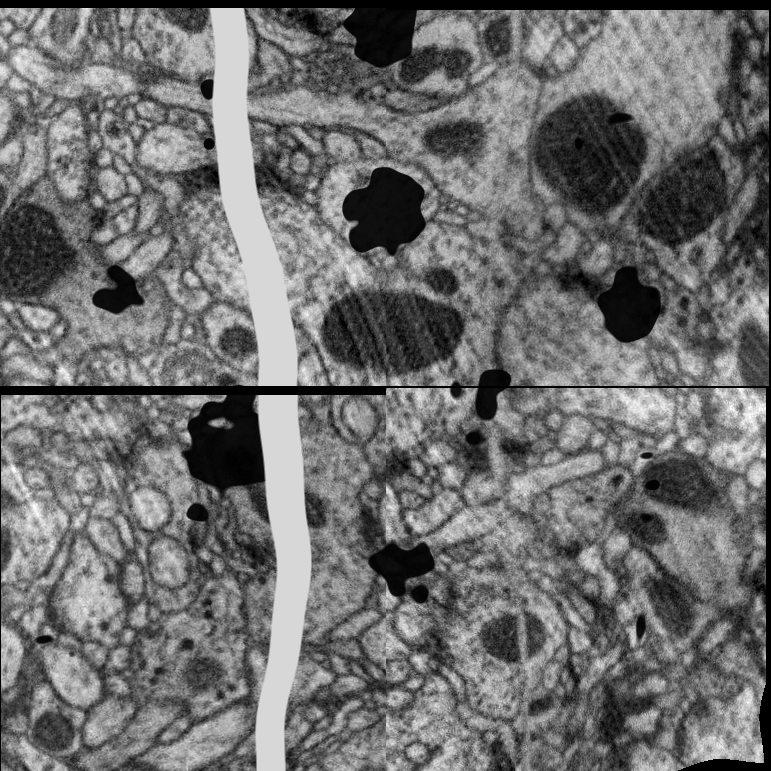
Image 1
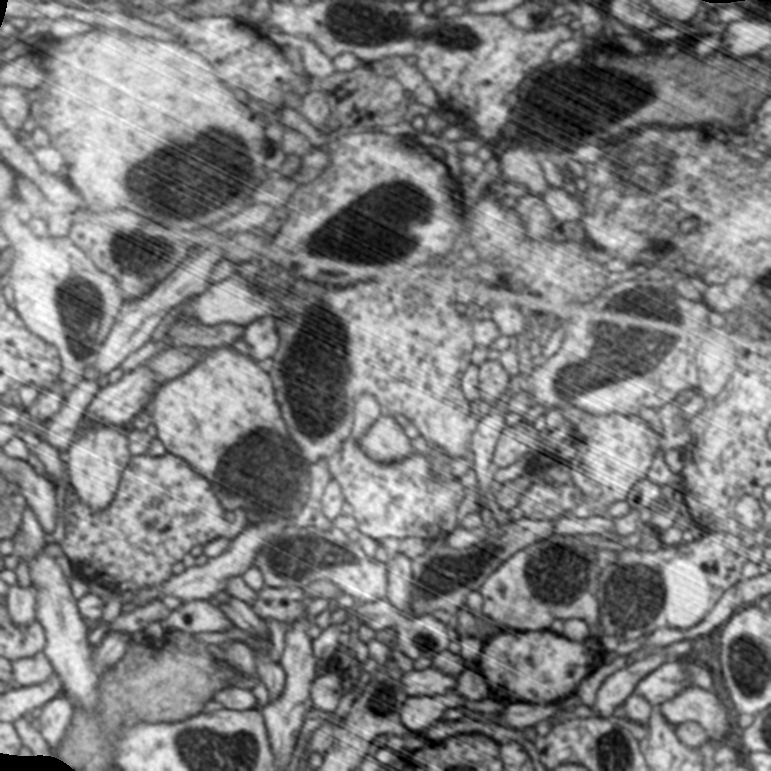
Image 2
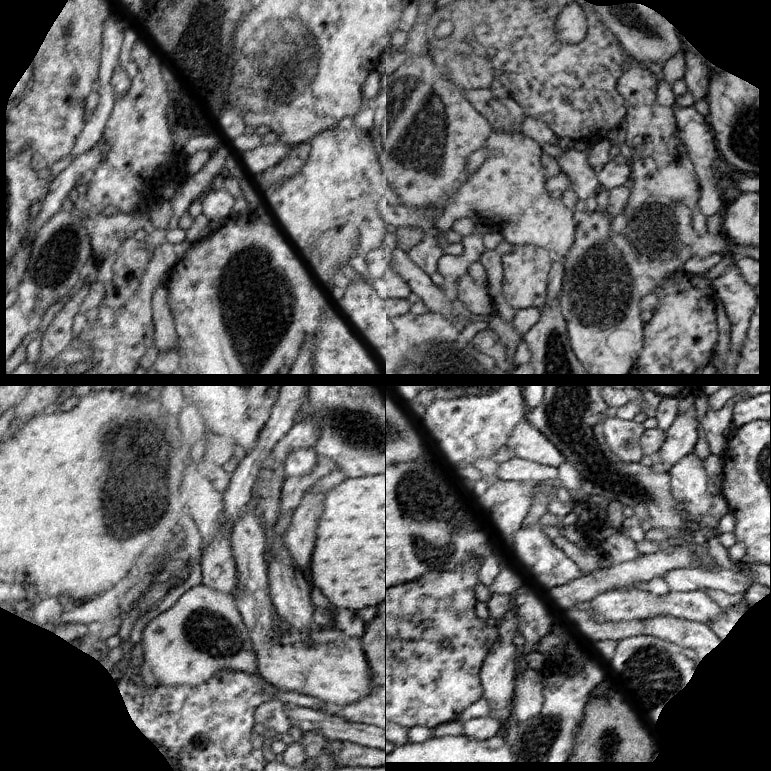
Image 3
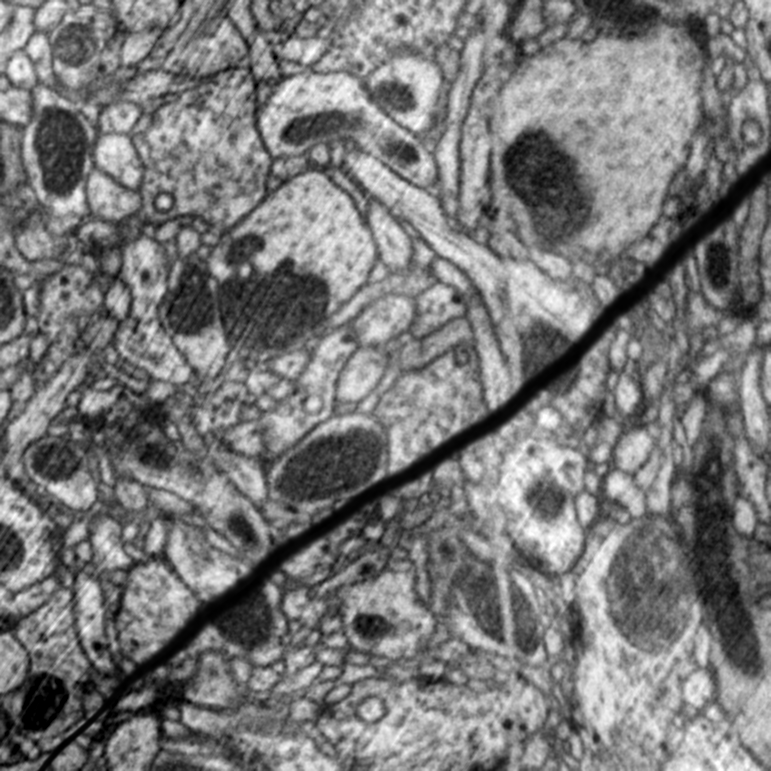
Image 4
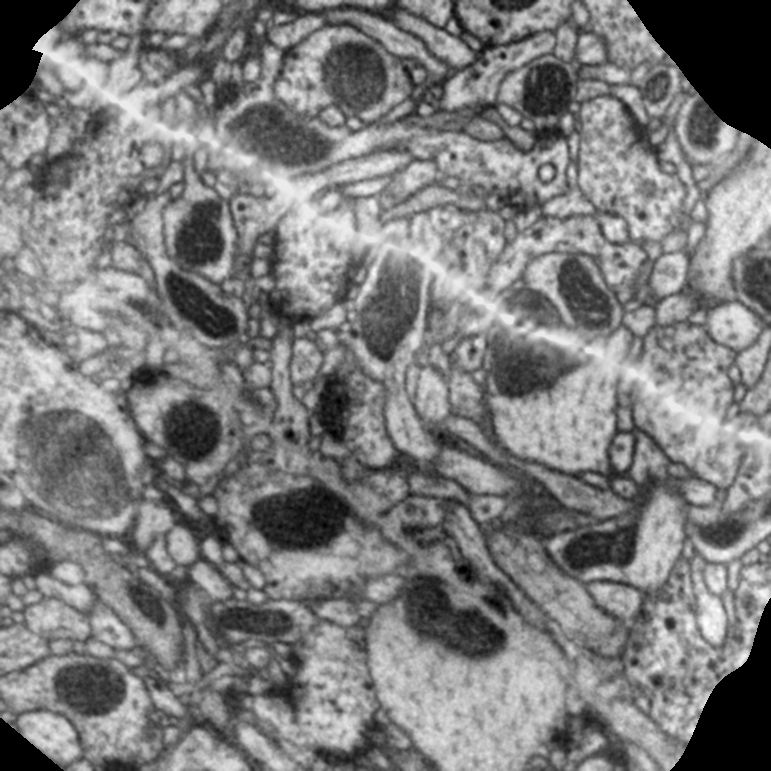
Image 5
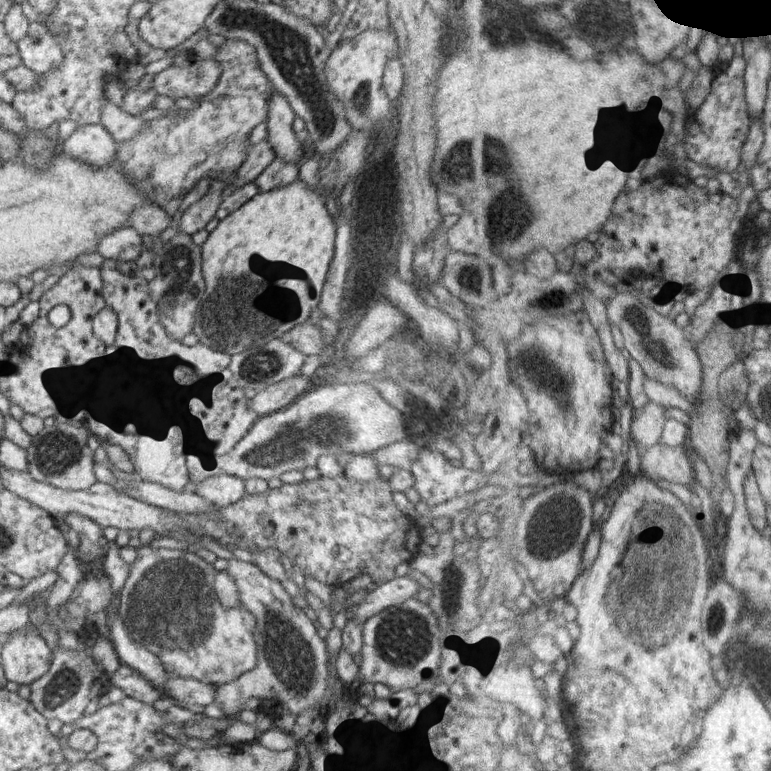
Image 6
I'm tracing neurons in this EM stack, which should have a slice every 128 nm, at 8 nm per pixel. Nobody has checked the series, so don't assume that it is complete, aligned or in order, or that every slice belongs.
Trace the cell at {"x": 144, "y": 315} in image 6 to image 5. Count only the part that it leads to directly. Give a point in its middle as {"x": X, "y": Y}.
{"x": 619, "y": 264}

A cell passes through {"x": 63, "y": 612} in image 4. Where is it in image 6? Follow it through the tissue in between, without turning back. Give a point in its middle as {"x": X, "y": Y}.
{"x": 74, "y": 679}

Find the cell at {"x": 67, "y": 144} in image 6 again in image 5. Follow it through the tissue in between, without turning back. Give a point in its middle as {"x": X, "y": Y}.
{"x": 737, "y": 327}

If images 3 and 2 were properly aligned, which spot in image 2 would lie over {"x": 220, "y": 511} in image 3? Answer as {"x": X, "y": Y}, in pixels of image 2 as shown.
{"x": 198, "y": 277}

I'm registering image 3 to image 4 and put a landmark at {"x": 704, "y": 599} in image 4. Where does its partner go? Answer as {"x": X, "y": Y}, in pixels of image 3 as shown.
{"x": 224, "y": 36}

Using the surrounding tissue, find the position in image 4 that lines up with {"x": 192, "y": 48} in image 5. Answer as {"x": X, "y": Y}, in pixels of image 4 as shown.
{"x": 239, "y": 741}

